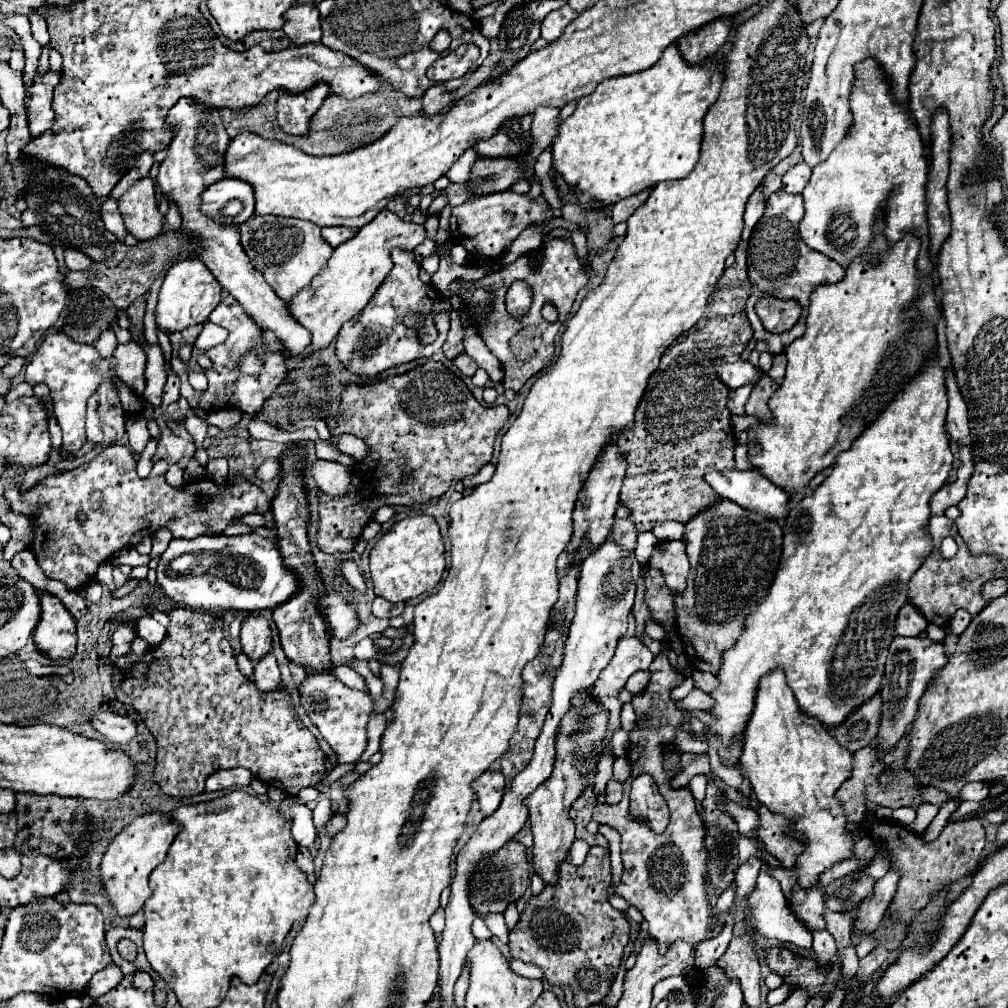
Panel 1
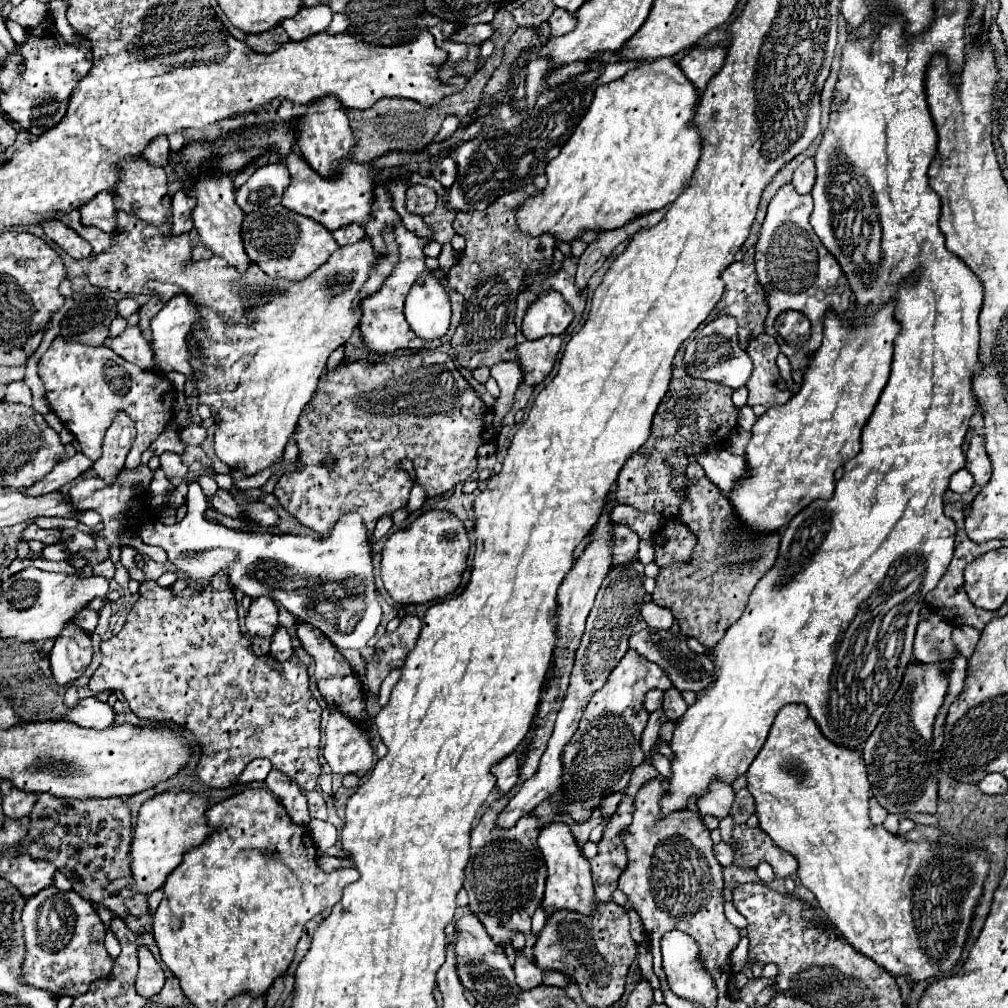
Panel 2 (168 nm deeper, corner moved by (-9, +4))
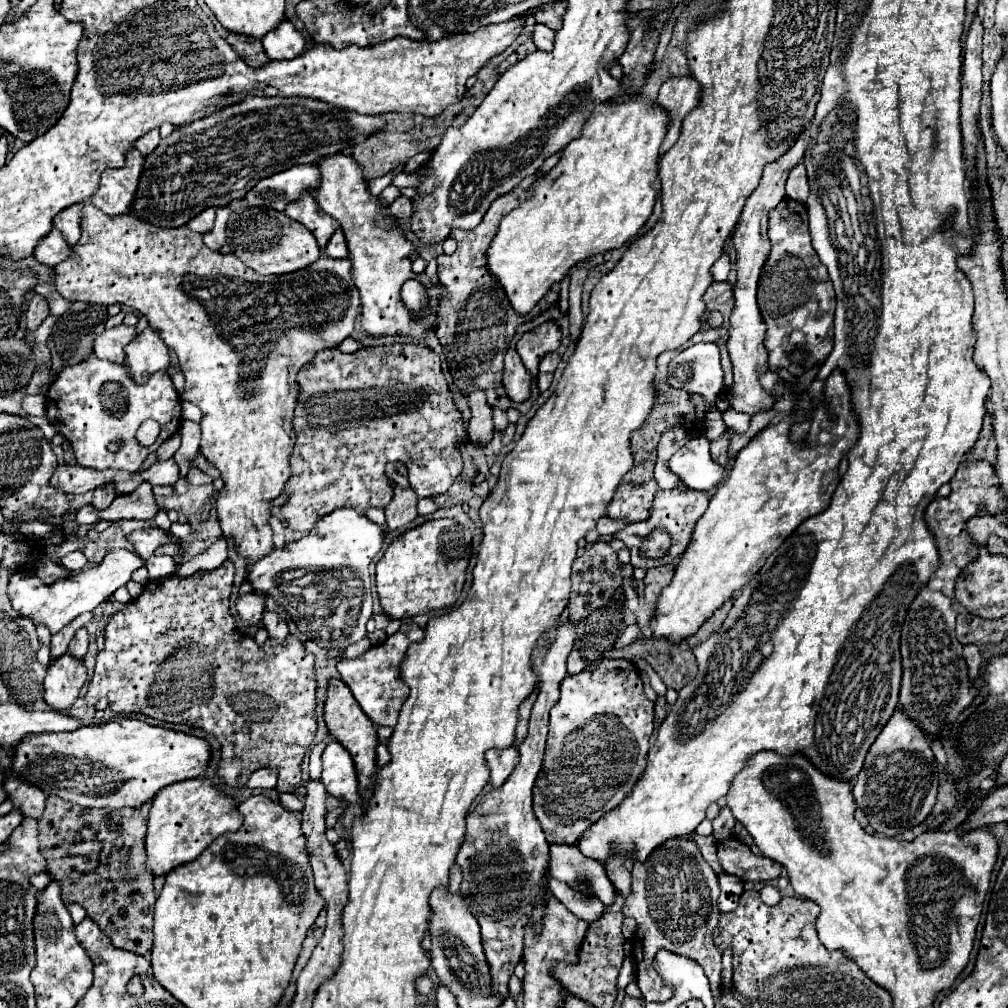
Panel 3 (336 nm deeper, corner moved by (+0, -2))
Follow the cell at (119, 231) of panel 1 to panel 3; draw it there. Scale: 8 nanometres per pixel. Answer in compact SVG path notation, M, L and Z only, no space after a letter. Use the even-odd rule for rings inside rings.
M76 204L76 206L70 206L66 208L64 212L60 212L56 218L54 218L54 226L64 232L64 238L74 246L80 238L80 220L82 220L82 208L84 204Z

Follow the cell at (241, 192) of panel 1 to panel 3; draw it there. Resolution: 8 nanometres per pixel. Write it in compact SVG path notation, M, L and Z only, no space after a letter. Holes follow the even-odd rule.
M300 164L260 180L252 190L246 192L242 202L246 206L264 206L274 210L284 210L288 202L300 196L300 192L314 190L318 182L320 182L318 166Z

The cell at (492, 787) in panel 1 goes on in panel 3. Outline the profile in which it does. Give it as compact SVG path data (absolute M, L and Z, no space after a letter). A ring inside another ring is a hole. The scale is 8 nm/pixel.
M510 746L506 750L488 750L486 762L490 768L492 786L500 788L512 774L512 768L516 768L516 746Z

